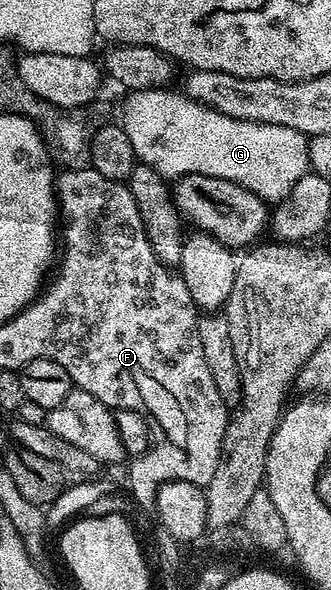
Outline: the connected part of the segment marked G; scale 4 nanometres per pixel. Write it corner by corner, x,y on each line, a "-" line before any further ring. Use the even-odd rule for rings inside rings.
142,88
129,91
125,95
128,97
124,100
122,127
130,138
133,153
139,163
149,164
161,176
179,178
187,176
189,172
197,172
203,176
213,176
240,184
265,202
279,202
310,170
307,135
301,135
284,125
232,118
216,108
208,108
205,104
199,104
197,100
188,99
179,91
176,91
177,93
172,91
162,88

